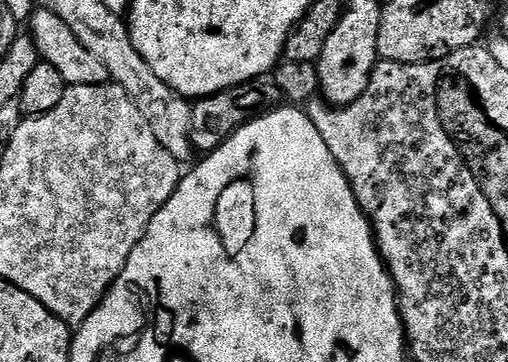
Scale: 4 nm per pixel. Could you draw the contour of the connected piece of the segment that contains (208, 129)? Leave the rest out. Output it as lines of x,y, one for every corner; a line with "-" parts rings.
272,78
251,80
222,90
213,96
202,96
192,104
192,117
190,118
192,147
200,154
218,150
218,146
225,144
239,128
246,126
252,120
257,120
260,116
275,112
284,103
282,90

